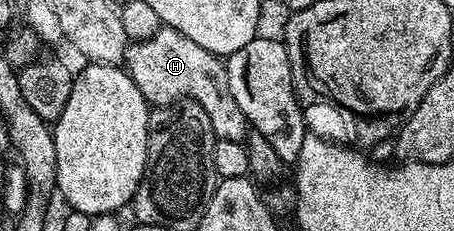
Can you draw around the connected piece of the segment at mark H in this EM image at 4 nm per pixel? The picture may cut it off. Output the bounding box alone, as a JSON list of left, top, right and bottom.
[123,28,250,142]

